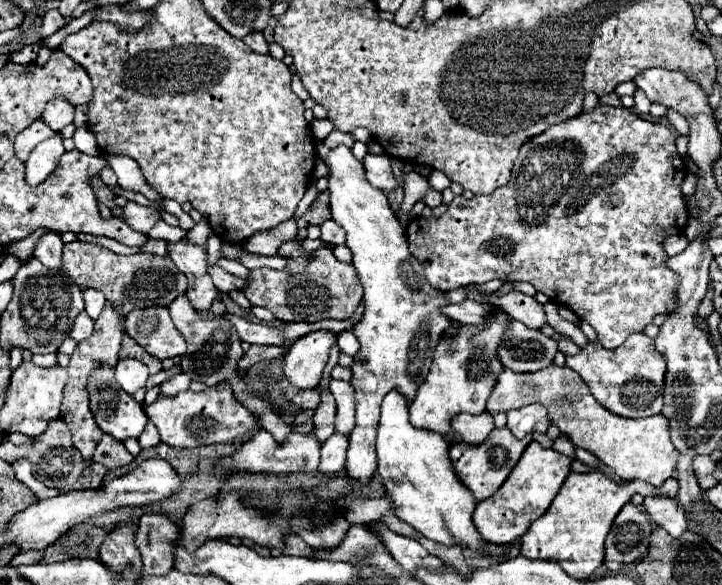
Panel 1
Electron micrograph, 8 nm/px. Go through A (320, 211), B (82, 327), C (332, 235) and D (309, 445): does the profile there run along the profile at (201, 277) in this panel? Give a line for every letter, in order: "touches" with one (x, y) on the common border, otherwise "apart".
A: apart
B: apart
C: apart
D: apart

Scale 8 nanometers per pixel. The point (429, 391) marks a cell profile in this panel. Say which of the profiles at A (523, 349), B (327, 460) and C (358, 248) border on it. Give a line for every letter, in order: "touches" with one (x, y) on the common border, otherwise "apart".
A: touches (500, 343)
B: apart
C: touches (430, 364)

